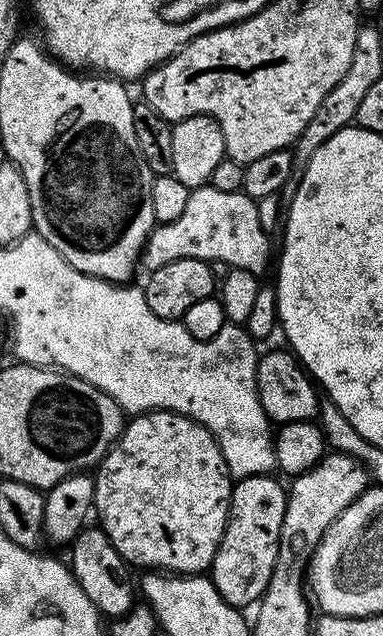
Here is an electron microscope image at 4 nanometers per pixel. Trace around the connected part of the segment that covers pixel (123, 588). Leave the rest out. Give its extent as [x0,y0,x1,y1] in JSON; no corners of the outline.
[69,526,137,618]

